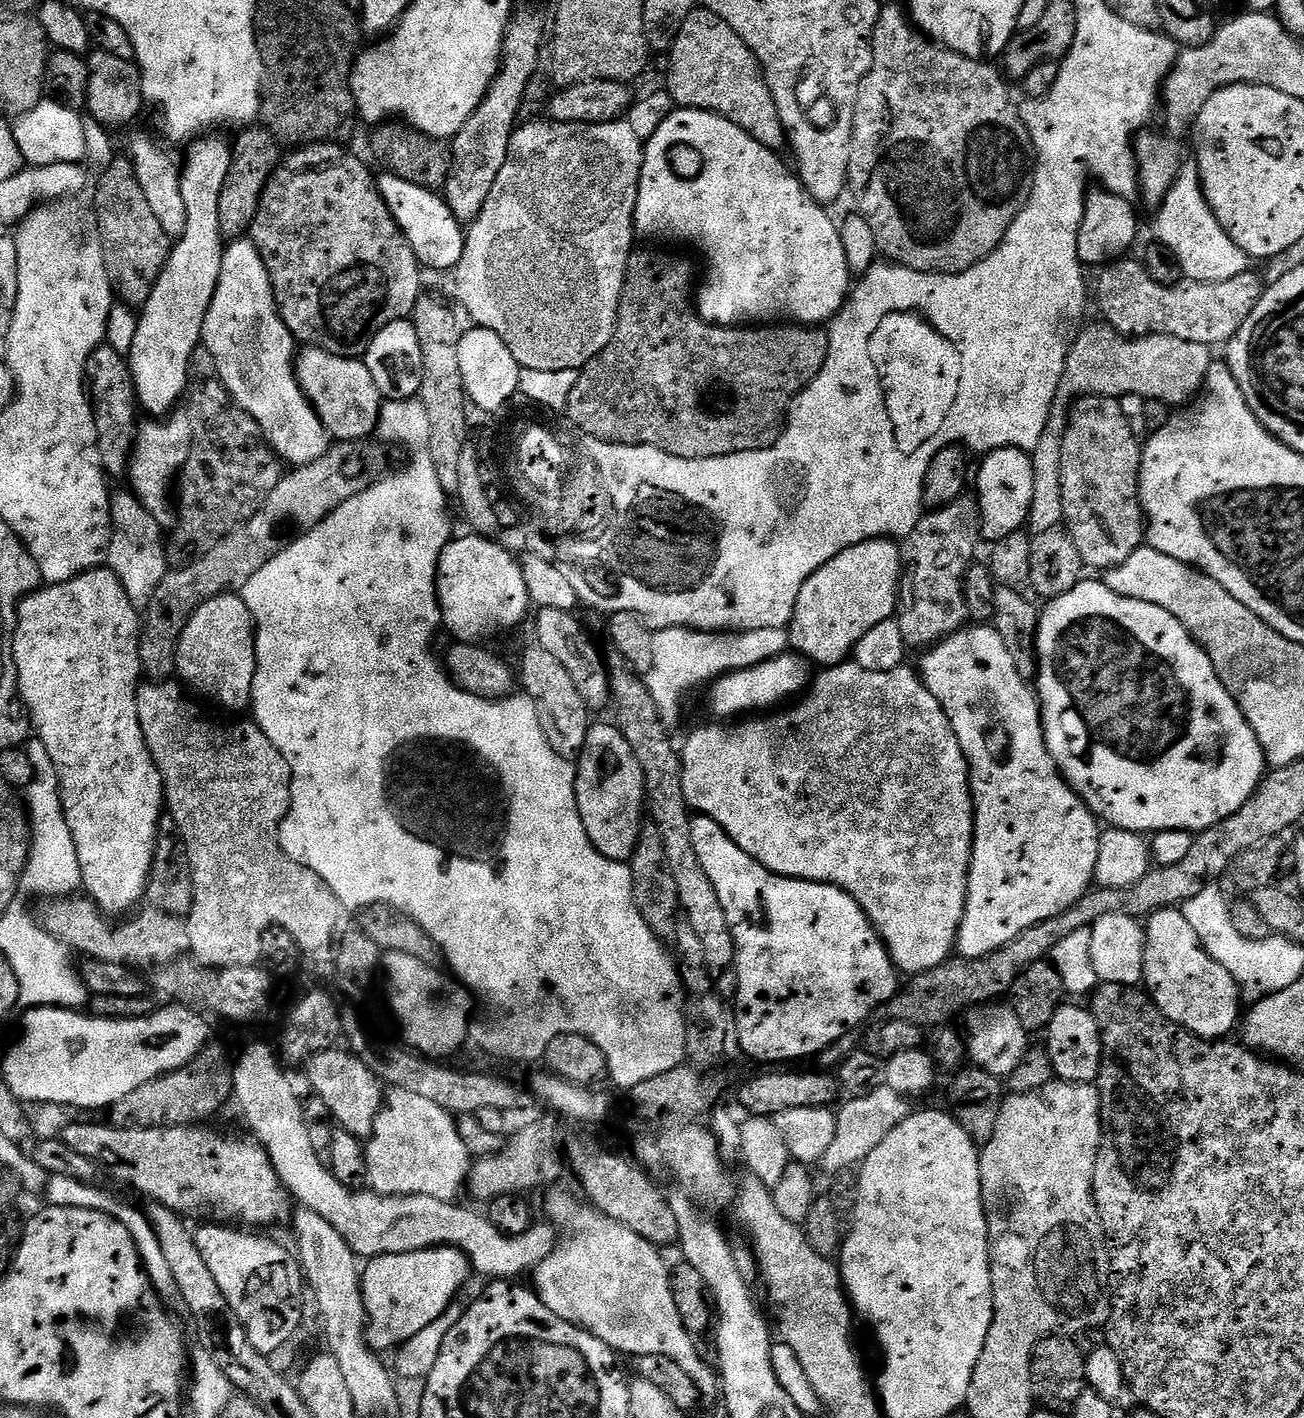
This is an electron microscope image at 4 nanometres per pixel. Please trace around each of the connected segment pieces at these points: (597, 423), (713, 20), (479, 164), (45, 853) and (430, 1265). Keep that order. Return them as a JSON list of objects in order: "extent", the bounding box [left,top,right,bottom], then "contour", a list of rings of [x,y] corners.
[{"extent":[567,251,828,460],"contour":[[[633,251],[628,258],[628,270],[624,273],[624,289],[620,295],[620,309],[616,315],[616,329],[610,342],[583,368],[579,369],[577,384],[569,393],[567,416],[574,426],[581,427],[586,434],[600,439],[603,444],[629,444],[637,448],[657,448],[671,456],[687,460],[722,458],[754,450],[766,450],[780,441],[784,430],[788,409],[806,385],[819,374],[828,357],[828,333],[820,326],[725,326],[709,324],[700,319],[694,307],[694,284],[692,288],[692,268],[676,256],[663,256],[660,252]]]},{"extent":[666,6,785,150],"contour":[[[703,6],[696,7],[690,18],[682,22],[666,59],[666,92],[673,105],[697,108],[726,118],[767,148],[780,150],[783,144],[785,146],[785,117],[776,104],[777,97],[773,96],[764,80],[755,54],[717,12]]]},{"extent":[442,11,546,225],"contour":[[[517,11],[508,26],[508,33],[504,35],[504,54],[499,72],[492,79],[484,100],[474,110],[474,114],[470,114],[466,126],[462,126],[460,133],[450,141],[452,165],[442,189],[442,199],[448,203],[448,208],[461,225],[471,225],[478,218],[482,206],[486,206],[486,198],[490,198],[498,170],[506,166],[512,134],[521,119],[520,107],[536,76],[536,67],[540,64],[540,47],[543,44],[545,47],[546,20],[544,24],[543,18],[536,12]]]},{"extent":[26,738,84,898],"contour":[[[38,738],[27,741],[26,751],[30,758],[30,766],[34,766],[34,778],[26,790],[26,815],[30,825],[26,884],[38,895],[44,896],[40,898],[67,896],[75,893],[83,885],[84,879],[78,866],[78,850],[74,850],[74,838],[70,834],[70,826],[66,826],[62,810],[58,770],[54,766],[54,758],[50,758],[50,750],[46,750],[46,746]]]},{"extent":[360,1247,470,1354],"contour":[[[451,1247],[420,1249],[412,1253],[386,1254],[369,1259],[362,1268],[360,1290],[364,1294],[364,1309],[368,1315],[366,1335],[369,1347],[384,1354],[387,1348],[407,1345],[426,1326],[430,1326],[453,1307],[456,1292],[464,1288],[470,1275],[470,1265],[462,1251]]]}]

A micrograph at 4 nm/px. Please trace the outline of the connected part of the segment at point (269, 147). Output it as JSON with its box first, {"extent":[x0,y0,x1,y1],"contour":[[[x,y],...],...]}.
{"extent":[220,126,282,229],"contour":[[[248,126],[241,132],[244,133],[232,144],[232,165],[224,179],[224,188],[220,191],[220,211],[227,227],[229,224],[232,228],[247,229],[254,222],[268,179],[280,165],[282,145],[263,126]]]}

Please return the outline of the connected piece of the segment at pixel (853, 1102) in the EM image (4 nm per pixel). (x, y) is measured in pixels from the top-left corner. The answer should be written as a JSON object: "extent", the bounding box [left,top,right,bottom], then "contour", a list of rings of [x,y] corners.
{"extent":[822,1086,910,1174],"contour":[[[887,1086],[874,1090],[868,1096],[853,1096],[844,1109],[836,1112],[836,1137],[830,1142],[822,1161],[822,1168],[828,1174],[835,1174],[859,1165],[882,1143],[882,1138],[890,1134],[910,1115],[909,1101]]]}

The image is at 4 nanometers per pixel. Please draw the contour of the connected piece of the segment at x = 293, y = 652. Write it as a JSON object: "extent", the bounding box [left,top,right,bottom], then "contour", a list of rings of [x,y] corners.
{"extent":[242,402,688,1090],"contour":[[[419,402],[385,403],[382,408],[382,419],[378,425],[378,436],[381,441],[387,442],[389,445],[391,445],[390,443],[405,444],[413,452],[412,461],[401,472],[394,473],[395,471],[393,471],[391,474],[381,478],[376,484],[371,484],[365,492],[350,498],[350,502],[342,502],[342,506],[338,506],[338,510],[331,512],[318,526],[314,526],[302,536],[297,536],[277,556],[270,558],[270,562],[266,562],[266,566],[262,566],[262,570],[258,570],[258,574],[254,574],[254,578],[250,578],[250,582],[246,582],[246,586],[242,589],[244,601],[252,615],[256,634],[256,673],[252,683],[250,712],[256,715],[253,716],[254,722],[264,731],[266,738],[270,738],[270,742],[274,742],[274,746],[278,746],[282,758],[286,758],[286,762],[292,771],[292,801],[283,822],[280,823],[280,848],[294,862],[314,870],[314,874],[318,874],[318,878],[322,878],[326,882],[326,886],[330,886],[330,890],[345,909],[353,910],[352,908],[356,908],[355,910],[363,910],[372,904],[388,904],[391,908],[396,909],[397,912],[406,914],[418,926],[422,926],[422,930],[426,930],[428,937],[440,947],[441,957],[445,961],[448,959],[448,964],[452,967],[453,974],[470,991],[477,992],[496,1011],[496,1024],[473,1023],[471,1025],[471,1043],[474,1042],[478,1047],[485,1048],[488,1052],[493,1052],[500,1060],[517,1060],[520,1064],[528,1064],[531,1060],[543,1061],[546,1046],[554,1038],[559,1036],[581,1036],[590,1042],[594,1042],[594,1046],[598,1046],[598,1050],[602,1050],[607,1075],[609,1077],[612,1075],[613,1082],[618,1087],[624,1088],[624,1090],[631,1090],[634,1086],[638,1086],[638,1082],[646,1082],[646,1078],[654,1078],[654,1074],[666,1074],[666,1070],[674,1070],[685,1063],[688,1054],[686,1050],[686,1022],[684,1021],[686,993],[680,979],[680,969],[677,961],[674,959],[671,951],[668,953],[664,949],[667,948],[665,941],[660,940],[654,934],[654,930],[650,930],[650,926],[646,926],[638,906],[634,902],[631,867],[623,860],[611,860],[602,856],[600,851],[592,845],[591,838],[586,834],[586,826],[582,826],[582,818],[578,814],[578,806],[576,805],[577,765],[569,757],[559,756],[550,746],[550,742],[540,725],[540,713],[536,701],[530,699],[527,694],[513,694],[503,700],[483,700],[478,698],[474,694],[464,692],[461,688],[456,687],[442,667],[441,661],[439,664],[432,657],[432,639],[435,638],[436,631],[439,633],[442,628],[440,603],[436,601],[436,567],[440,561],[440,551],[448,545],[449,540],[453,539],[454,532],[452,532],[451,522],[448,521],[448,500],[444,497],[446,484],[445,481],[438,478],[437,472],[434,471],[434,462],[428,453],[430,414],[424,412],[424,407]]]}

